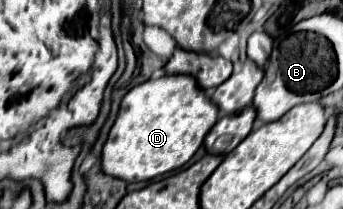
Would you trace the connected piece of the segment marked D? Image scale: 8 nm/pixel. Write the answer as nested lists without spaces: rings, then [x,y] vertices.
[[[166,74],[134,86],[120,104],[120,114],[102,150],[102,170],[126,182],[148,182],[182,168],[218,122],[218,108],[194,76]]]

